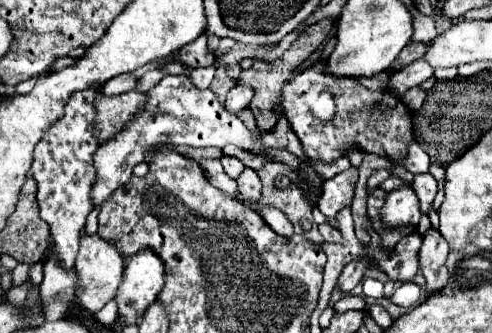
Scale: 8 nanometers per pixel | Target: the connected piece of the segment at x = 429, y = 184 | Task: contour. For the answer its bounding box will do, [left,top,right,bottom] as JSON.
[411,173,437,213]

